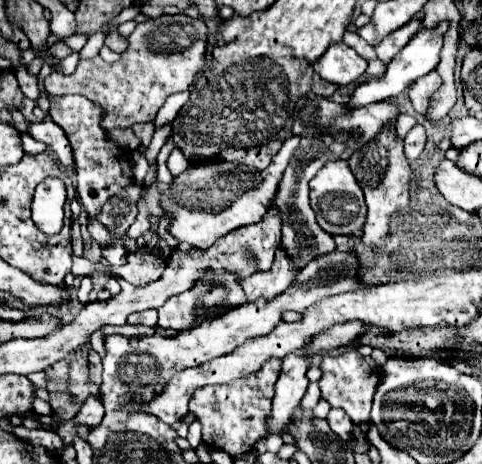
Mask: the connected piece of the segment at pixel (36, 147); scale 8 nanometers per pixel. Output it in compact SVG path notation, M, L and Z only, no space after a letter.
M25 132L25 134L21 134L21 138L23 138L23 150L25 150L27 154L41 154L41 152L45 152L45 150L47 150L47 146L45 146L45 144L41 144L41 142L33 140L33 138L29 138L29 136L27 136L27 132Z

